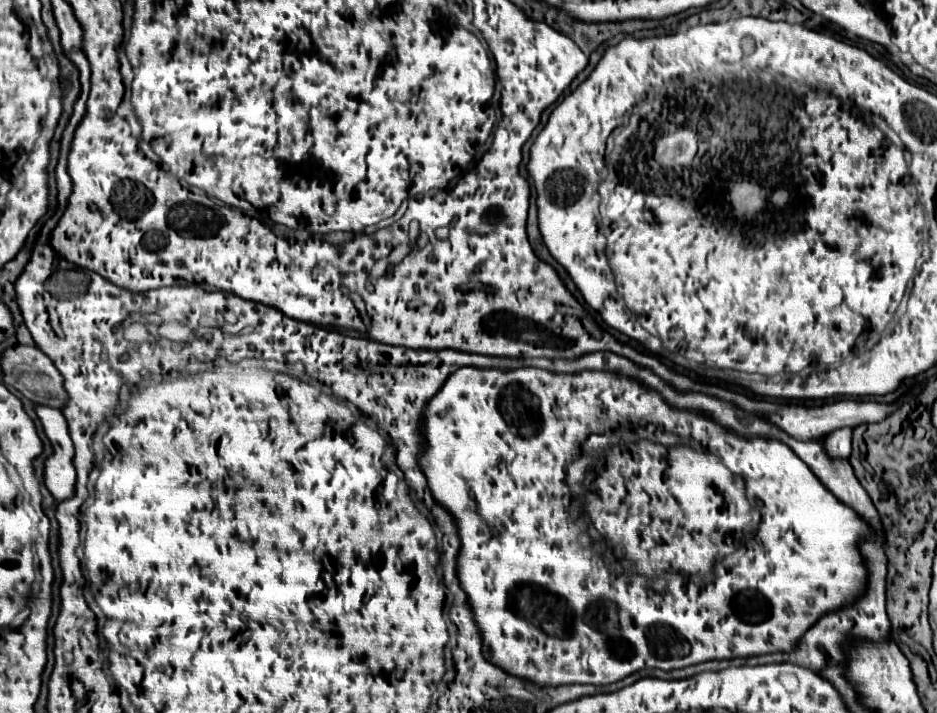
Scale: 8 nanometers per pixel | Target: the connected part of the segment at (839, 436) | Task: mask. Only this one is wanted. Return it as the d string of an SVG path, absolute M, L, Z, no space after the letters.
M841 428L831 432L825 438L825 450L829 456L839 458L839 460L849 460L851 456L851 428Z

